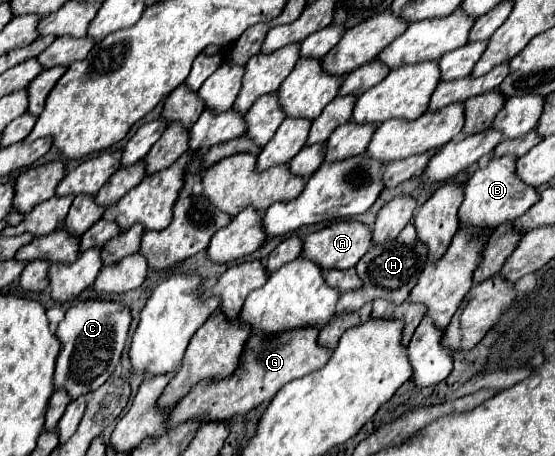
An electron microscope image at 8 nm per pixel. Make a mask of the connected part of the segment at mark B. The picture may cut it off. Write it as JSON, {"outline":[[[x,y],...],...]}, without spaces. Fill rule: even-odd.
{"outline":[[[503,155],[497,159],[491,159],[485,163],[485,167],[479,167],[471,179],[465,185],[465,199],[459,209],[461,225],[475,225],[475,227],[497,227],[505,221],[519,219],[533,203],[539,199],[537,187],[529,187],[527,183],[519,181],[515,175],[515,163],[513,155]]]}

